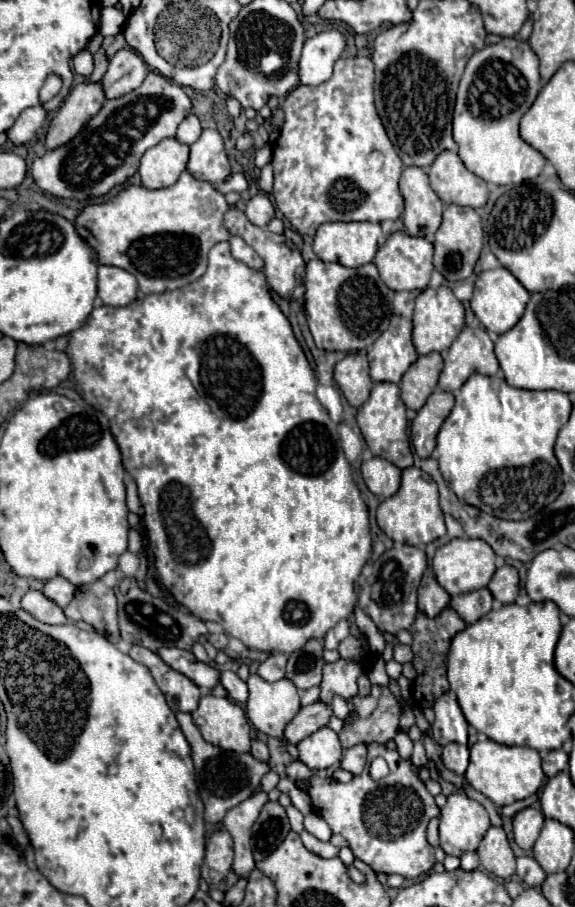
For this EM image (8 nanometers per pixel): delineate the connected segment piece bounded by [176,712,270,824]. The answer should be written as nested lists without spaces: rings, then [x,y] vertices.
[[[176,712],[176,718],[178,718],[178,724],[180,724],[190,748],[192,748],[192,760],[194,760],[194,768],[196,768],[196,784],[200,790],[200,798],[204,802],[204,820],[210,824],[218,824],[224,820],[224,816],[230,808],[234,808],[236,804],[244,802],[254,792],[258,792],[260,778],[270,770],[270,766],[256,760],[252,754],[234,754],[234,752],[228,752],[228,750],[208,744],[200,736],[200,732],[194,726],[192,716],[188,712]]]

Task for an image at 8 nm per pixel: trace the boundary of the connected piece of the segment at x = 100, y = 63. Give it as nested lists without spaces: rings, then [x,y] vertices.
[[[100,48],[100,50],[94,54],[94,70],[92,70],[88,82],[100,82],[100,78],[102,78],[104,72],[106,72],[106,68],[108,68],[108,58],[106,58],[104,48]]]

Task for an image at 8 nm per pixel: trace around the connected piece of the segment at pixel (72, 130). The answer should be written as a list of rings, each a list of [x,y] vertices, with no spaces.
[[[78,84],[64,100],[58,114],[50,120],[50,128],[44,140],[46,150],[56,150],[68,144],[84,128],[84,124],[98,114],[104,100],[106,98],[100,84]]]

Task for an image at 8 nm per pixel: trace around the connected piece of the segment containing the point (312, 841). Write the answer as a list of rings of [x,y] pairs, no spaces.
[[[304,830],[300,836],[302,836],[304,846],[306,846],[310,852],[314,852],[314,854],[318,854],[318,856],[322,856],[322,858],[334,858],[334,856],[338,856],[338,848],[332,846],[330,842],[322,842],[322,840],[318,840],[316,836],[312,836],[312,834],[306,832],[306,830]]]

